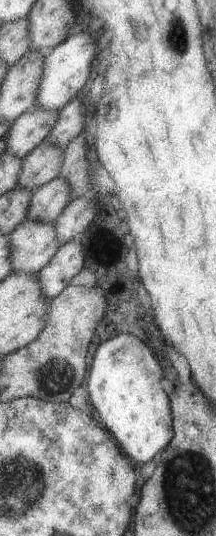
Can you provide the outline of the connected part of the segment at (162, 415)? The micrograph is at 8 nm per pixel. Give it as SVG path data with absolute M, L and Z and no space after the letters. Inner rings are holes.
M119 334L102 341L96 348L87 374L87 401L95 408L101 424L111 432L119 448L135 462L155 458L172 433L168 395L161 387L163 370L151 348L131 334Z

